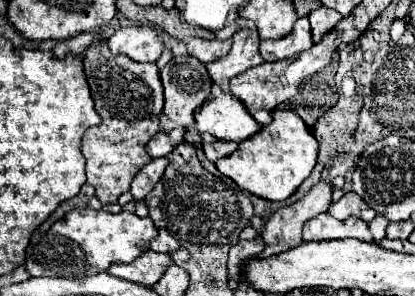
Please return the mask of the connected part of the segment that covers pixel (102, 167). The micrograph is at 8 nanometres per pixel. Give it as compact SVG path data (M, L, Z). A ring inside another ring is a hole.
M97 40L83 52L83 66L95 110L101 116L101 124L89 128L81 140L81 150L87 160L87 182L95 188L103 204L117 202L121 194L129 192L137 170L151 162L145 144L161 130L159 112L163 110L163 84L155 62L131 62L131 58L123 54L113 54L107 40Z

